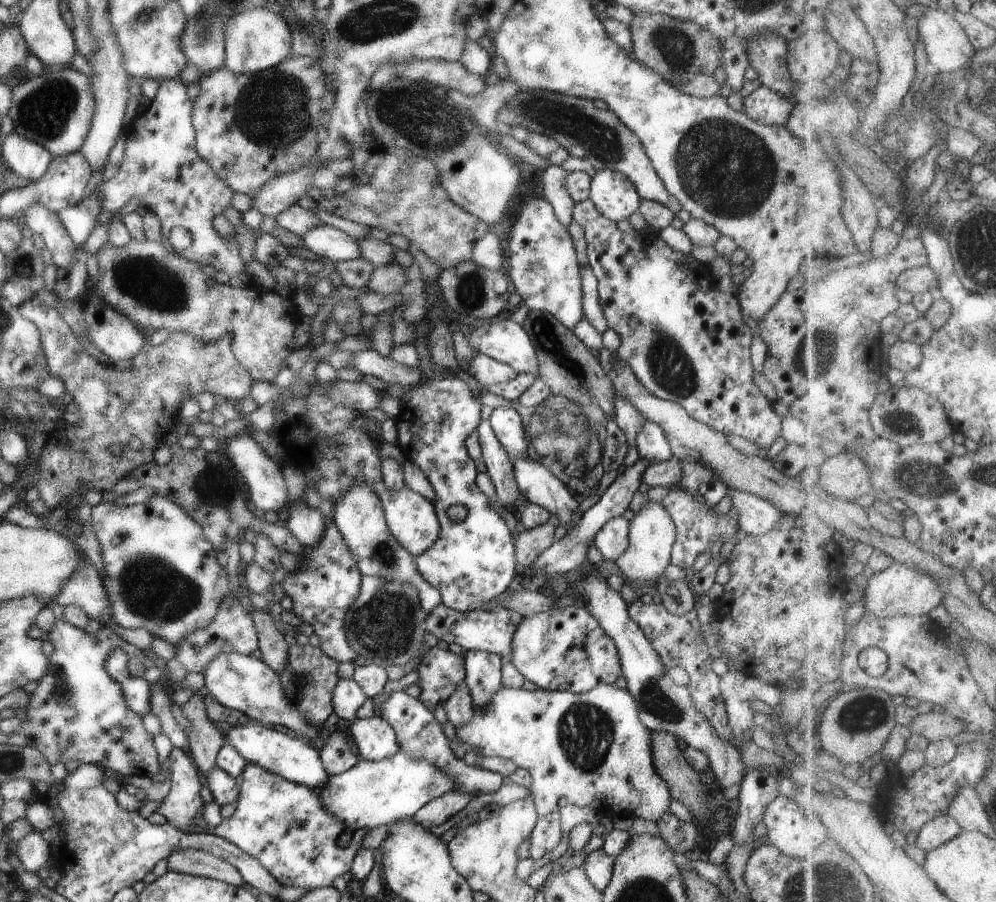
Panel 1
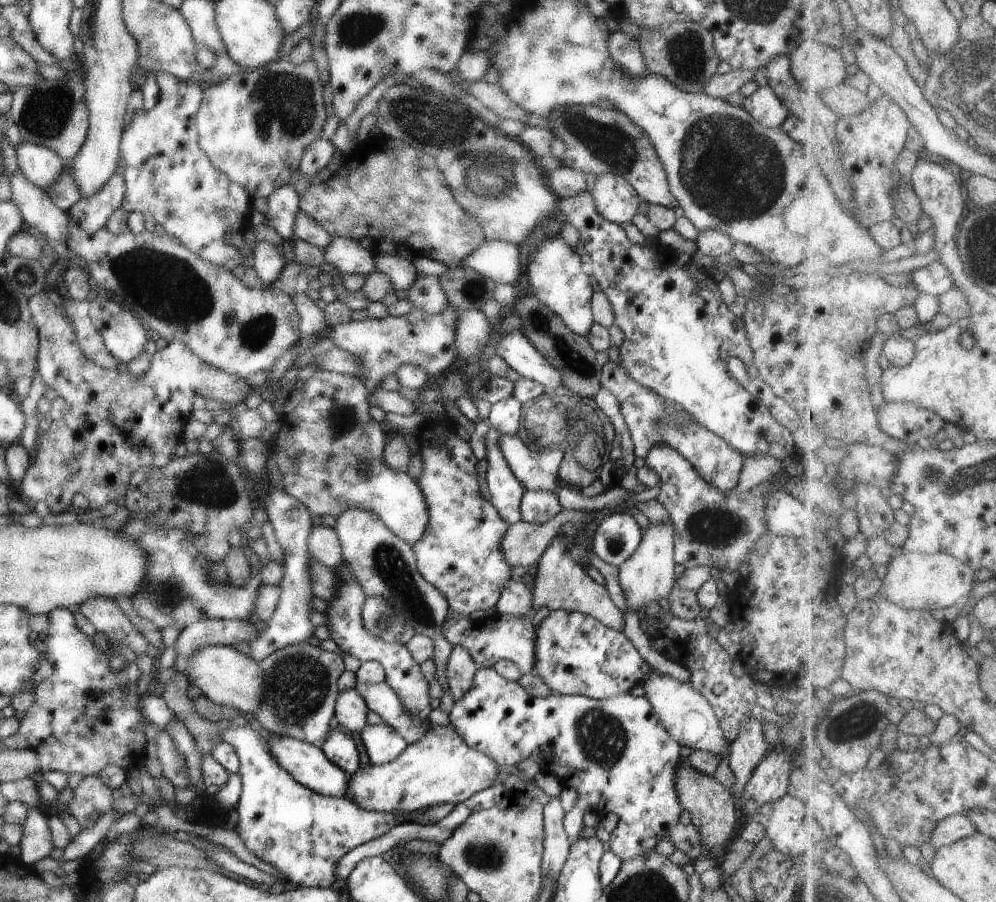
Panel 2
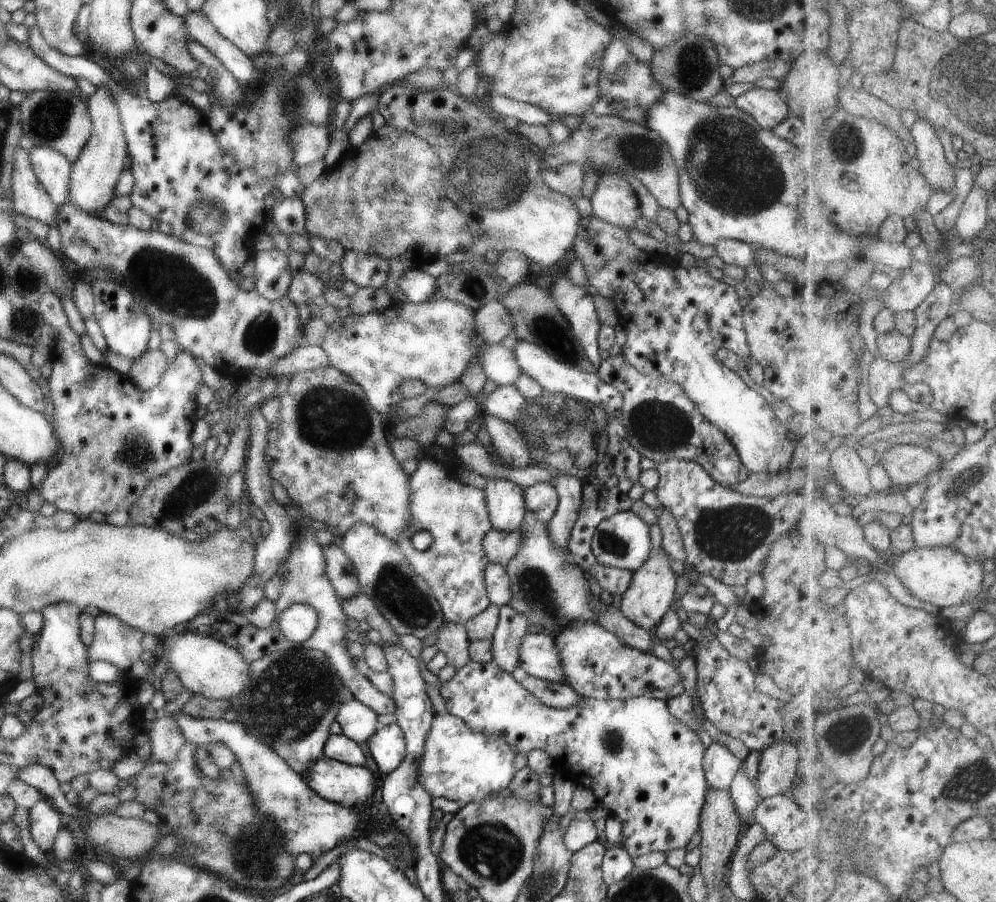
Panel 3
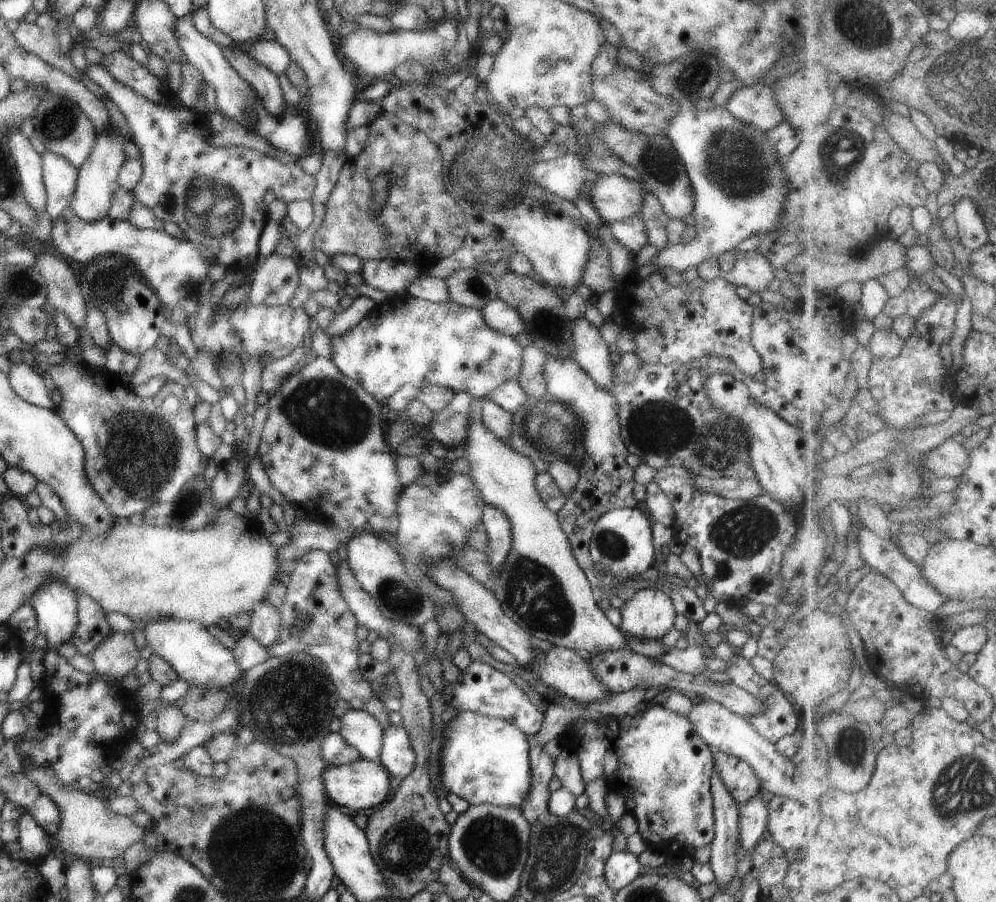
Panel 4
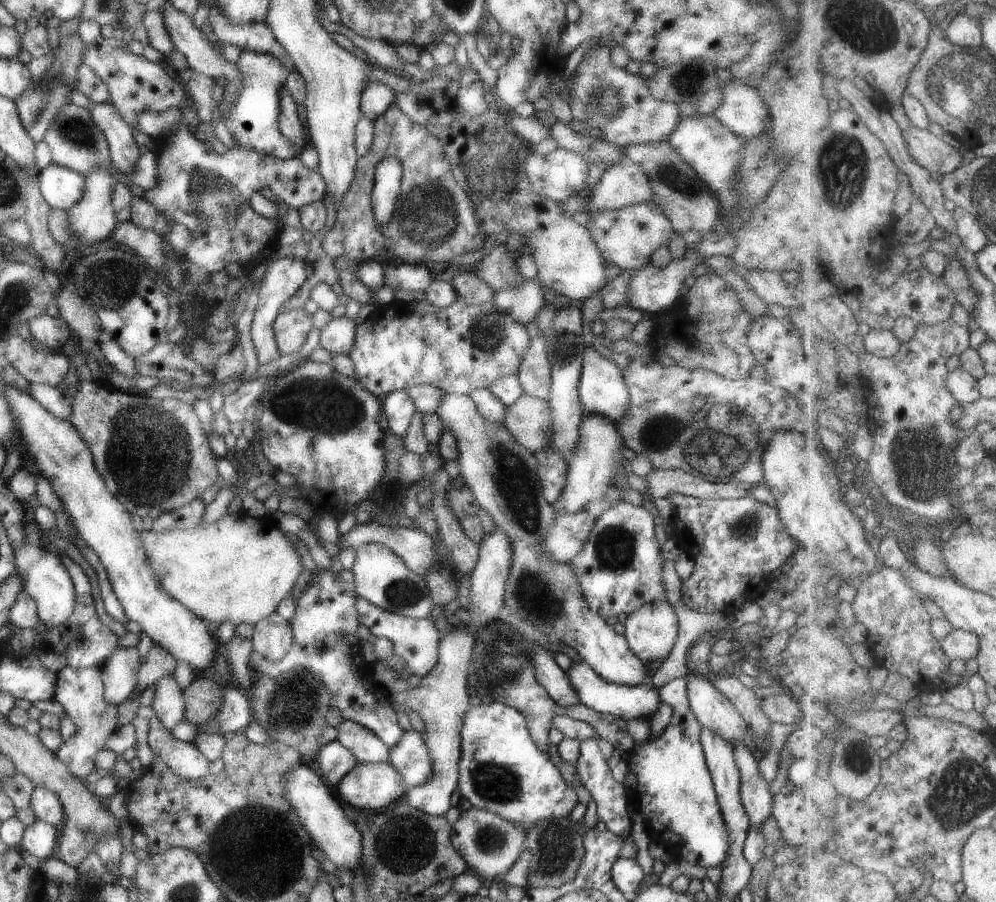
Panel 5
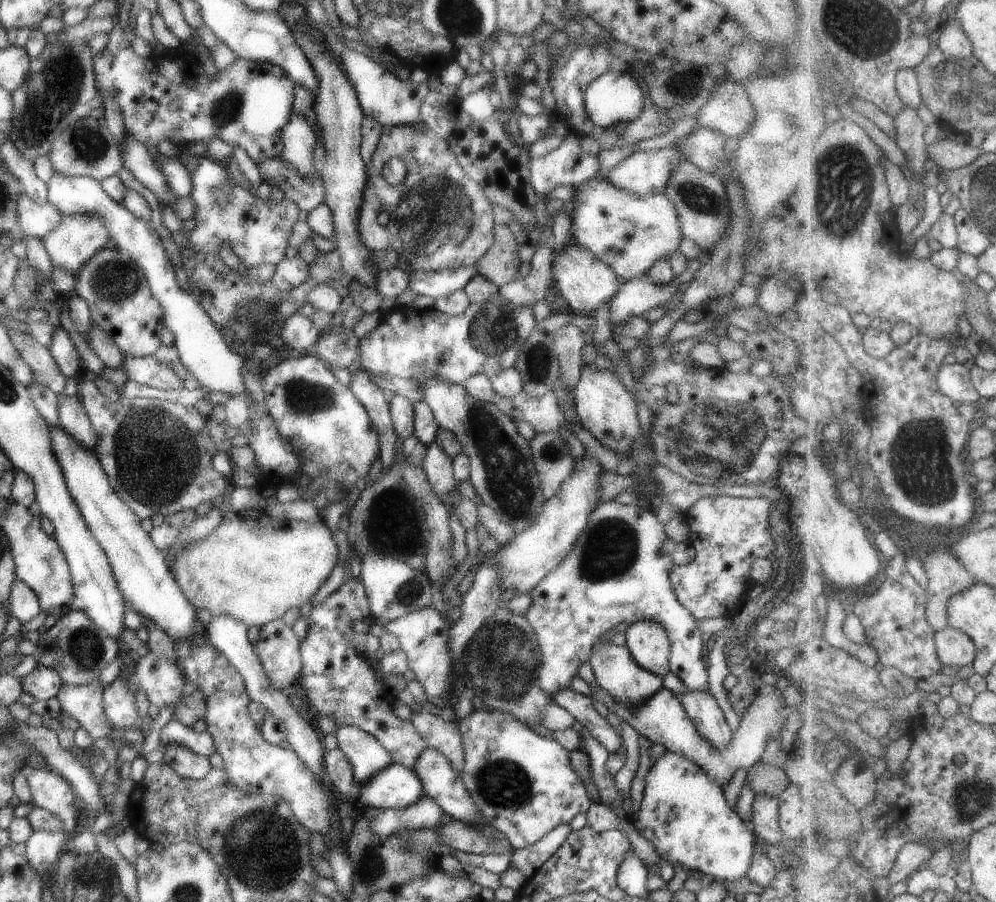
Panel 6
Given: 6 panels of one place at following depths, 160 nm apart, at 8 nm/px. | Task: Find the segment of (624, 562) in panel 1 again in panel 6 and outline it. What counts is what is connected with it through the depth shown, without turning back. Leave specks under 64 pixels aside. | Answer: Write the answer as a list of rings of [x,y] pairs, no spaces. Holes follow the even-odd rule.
[[[642,619],[626,630],[626,646],[638,666],[664,678],[669,672],[671,640],[662,623]]]

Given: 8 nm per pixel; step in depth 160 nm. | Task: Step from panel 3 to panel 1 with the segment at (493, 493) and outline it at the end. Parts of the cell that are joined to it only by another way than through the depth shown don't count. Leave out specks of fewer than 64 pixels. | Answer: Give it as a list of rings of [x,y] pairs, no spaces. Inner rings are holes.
[[[482,420],[478,428],[478,438],[482,447],[481,460],[486,465],[487,474],[496,488],[497,500],[505,507],[511,506],[521,495],[515,482],[514,470],[508,452],[496,438],[489,420]]]

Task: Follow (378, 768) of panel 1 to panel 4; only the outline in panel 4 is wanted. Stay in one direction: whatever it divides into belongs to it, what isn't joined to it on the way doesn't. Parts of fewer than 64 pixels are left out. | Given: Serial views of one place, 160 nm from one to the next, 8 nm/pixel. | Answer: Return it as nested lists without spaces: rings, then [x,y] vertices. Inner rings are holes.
[[[470,711],[457,712],[445,728],[439,774],[446,793],[456,794],[470,805],[490,803],[518,807],[530,792],[529,744],[516,725]]]

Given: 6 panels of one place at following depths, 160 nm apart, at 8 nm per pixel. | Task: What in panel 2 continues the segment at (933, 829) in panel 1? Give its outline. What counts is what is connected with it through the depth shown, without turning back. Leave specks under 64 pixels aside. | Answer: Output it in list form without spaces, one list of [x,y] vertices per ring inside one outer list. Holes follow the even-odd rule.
[[[957,814],[945,818],[933,832],[933,846],[941,849],[945,846],[953,845],[965,838],[974,836],[978,832],[978,827],[974,821],[965,814]]]

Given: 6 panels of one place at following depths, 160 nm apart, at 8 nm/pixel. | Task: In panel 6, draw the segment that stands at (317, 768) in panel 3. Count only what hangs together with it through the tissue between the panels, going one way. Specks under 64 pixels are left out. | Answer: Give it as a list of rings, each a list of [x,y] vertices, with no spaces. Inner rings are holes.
[[[392,762],[359,785],[354,801],[378,810],[401,809],[415,803],[424,794],[422,781],[414,769]]]

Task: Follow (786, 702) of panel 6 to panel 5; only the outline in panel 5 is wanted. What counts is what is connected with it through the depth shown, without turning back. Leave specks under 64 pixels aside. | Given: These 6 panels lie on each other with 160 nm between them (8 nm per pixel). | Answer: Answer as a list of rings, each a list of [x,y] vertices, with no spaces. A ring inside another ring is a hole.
[[[573,662],[570,668],[565,672],[570,684],[573,686],[578,700],[588,708],[595,710],[601,715],[612,715],[624,720],[640,717],[649,717],[650,720],[655,710],[658,710],[660,702],[662,702],[659,690],[653,685],[636,685],[628,686],[610,682],[599,674],[586,662]]]

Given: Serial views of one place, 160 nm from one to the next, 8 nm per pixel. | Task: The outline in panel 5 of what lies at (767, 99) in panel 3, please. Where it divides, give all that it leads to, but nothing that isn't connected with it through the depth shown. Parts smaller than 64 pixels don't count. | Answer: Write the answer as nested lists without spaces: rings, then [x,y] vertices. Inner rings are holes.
[[[731,81],[722,84],[721,88],[723,100],[712,115],[724,126],[746,140],[769,130],[769,108],[760,99],[757,87],[740,81]]]

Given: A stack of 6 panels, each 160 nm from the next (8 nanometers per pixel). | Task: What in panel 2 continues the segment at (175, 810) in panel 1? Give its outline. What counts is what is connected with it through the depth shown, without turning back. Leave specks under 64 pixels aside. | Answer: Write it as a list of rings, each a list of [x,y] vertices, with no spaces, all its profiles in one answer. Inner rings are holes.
[[[165,728],[160,729],[156,746],[162,774],[168,778],[175,790],[189,788],[189,774],[184,755],[175,747]]]

